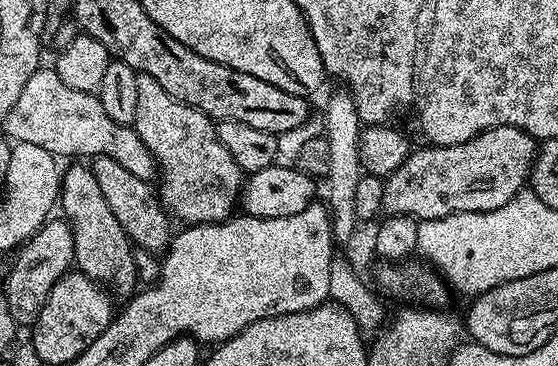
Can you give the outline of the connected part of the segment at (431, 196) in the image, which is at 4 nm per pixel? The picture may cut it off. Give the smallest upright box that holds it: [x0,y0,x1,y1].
[383,126,537,222]

